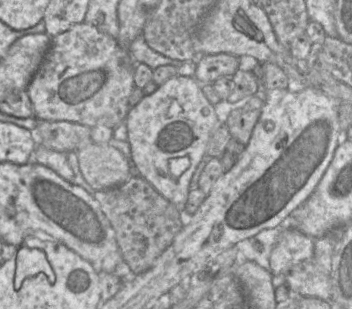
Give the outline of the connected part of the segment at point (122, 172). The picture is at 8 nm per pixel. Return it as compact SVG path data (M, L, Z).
M90 140L76 152L82 176L94 191L116 187L132 176L130 162L110 143Z

